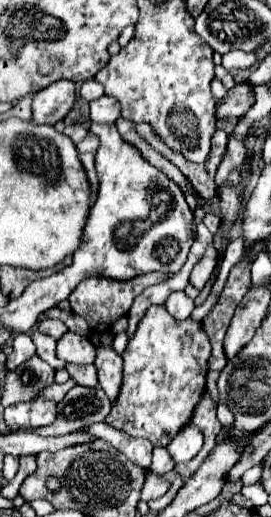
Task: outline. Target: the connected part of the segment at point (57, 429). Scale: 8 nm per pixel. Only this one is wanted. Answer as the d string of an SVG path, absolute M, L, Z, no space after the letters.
M73 387L63 401L57 403L57 419L49 427L35 433L39 435L67 435L89 427L91 423L105 421L111 411L111 401L103 395L101 387Z

